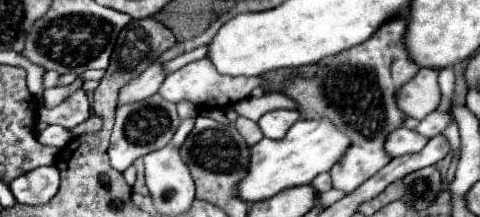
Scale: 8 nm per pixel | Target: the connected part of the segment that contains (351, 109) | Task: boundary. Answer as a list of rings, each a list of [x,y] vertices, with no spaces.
[[[393,19],[365,43],[335,55],[325,63],[325,67],[319,67],[315,77],[289,79],[283,89],[285,95],[299,103],[301,117],[329,117],[341,131],[351,137],[351,147],[331,169],[335,189],[351,193],[371,175],[375,175],[375,171],[381,171],[381,167],[389,163],[389,155],[385,155],[383,143],[387,135],[405,119],[395,103],[395,89],[407,83],[411,75],[419,71],[419,65],[413,63],[407,53],[405,31],[407,19]]]

